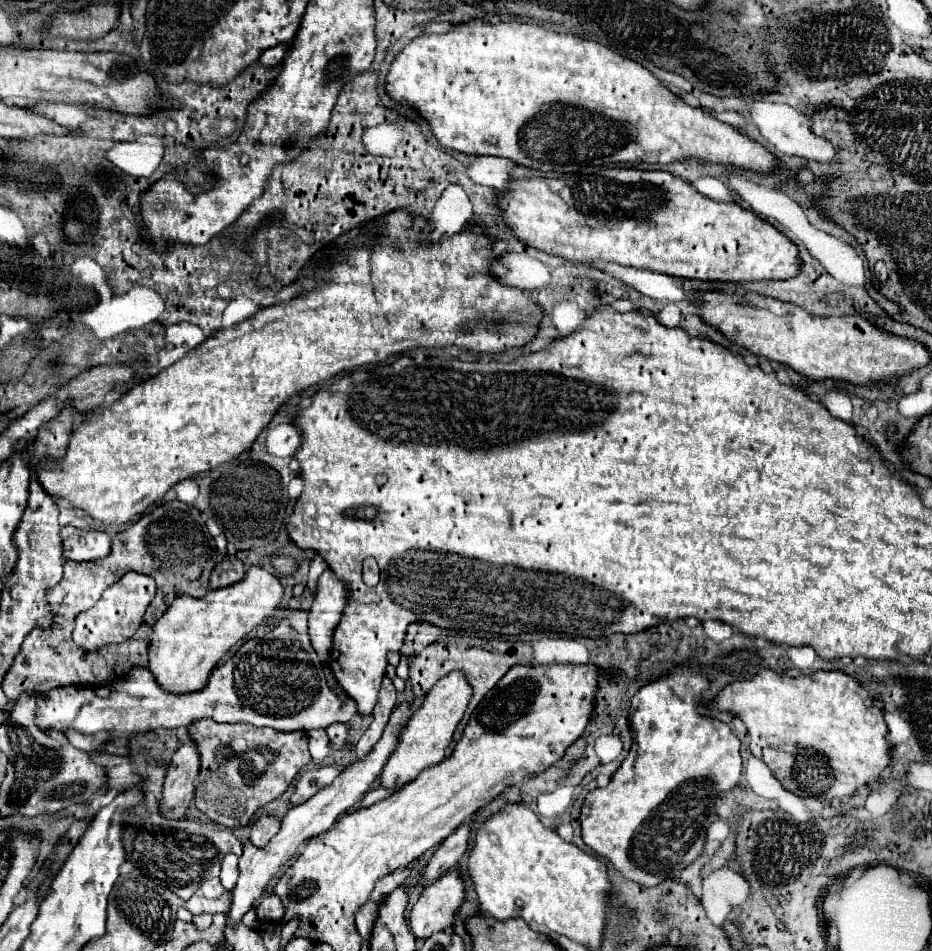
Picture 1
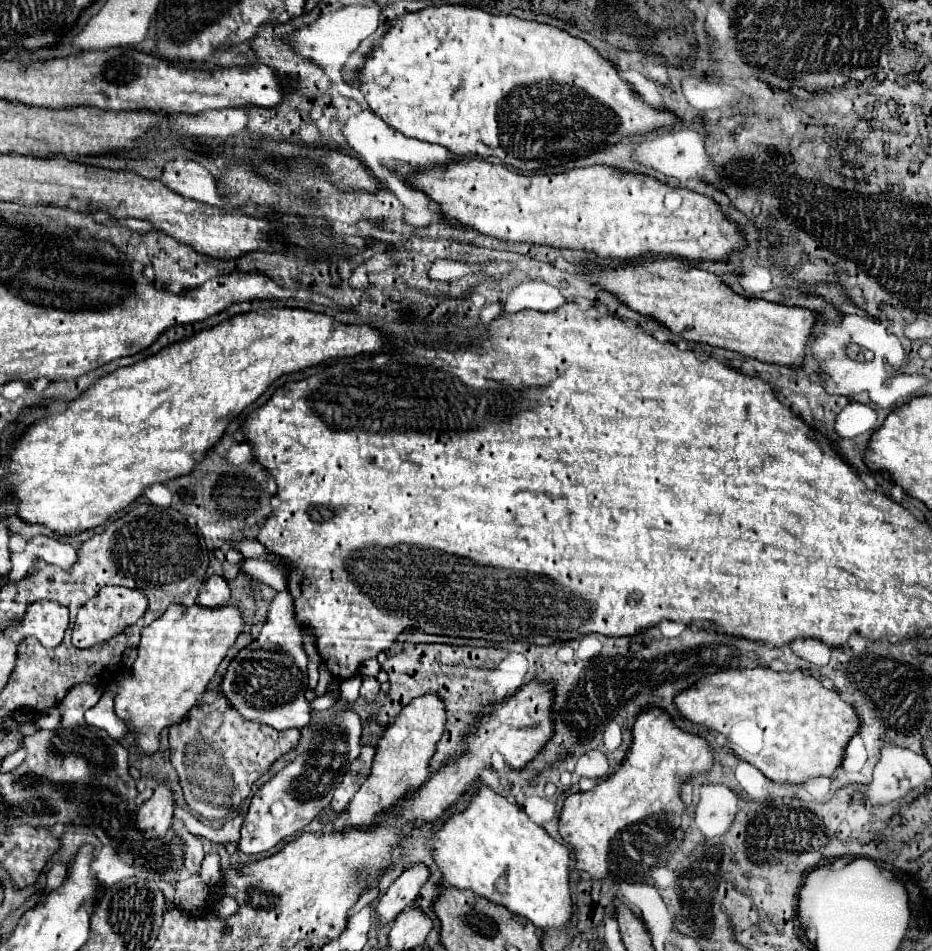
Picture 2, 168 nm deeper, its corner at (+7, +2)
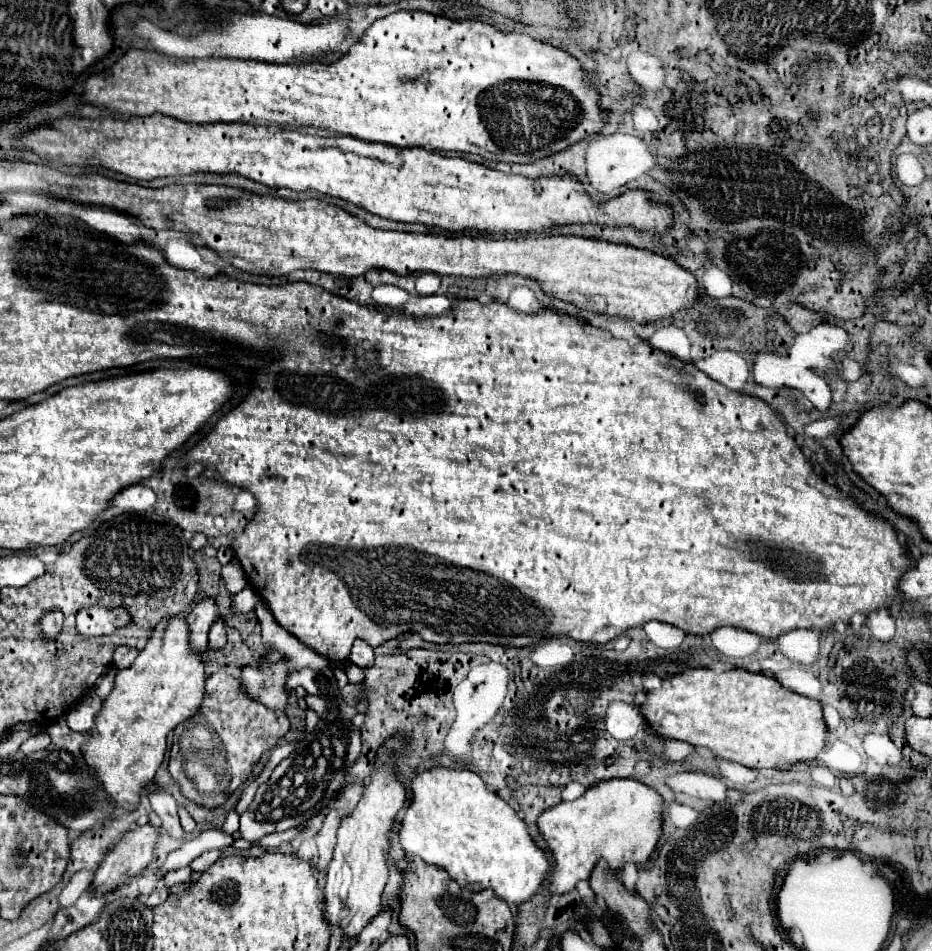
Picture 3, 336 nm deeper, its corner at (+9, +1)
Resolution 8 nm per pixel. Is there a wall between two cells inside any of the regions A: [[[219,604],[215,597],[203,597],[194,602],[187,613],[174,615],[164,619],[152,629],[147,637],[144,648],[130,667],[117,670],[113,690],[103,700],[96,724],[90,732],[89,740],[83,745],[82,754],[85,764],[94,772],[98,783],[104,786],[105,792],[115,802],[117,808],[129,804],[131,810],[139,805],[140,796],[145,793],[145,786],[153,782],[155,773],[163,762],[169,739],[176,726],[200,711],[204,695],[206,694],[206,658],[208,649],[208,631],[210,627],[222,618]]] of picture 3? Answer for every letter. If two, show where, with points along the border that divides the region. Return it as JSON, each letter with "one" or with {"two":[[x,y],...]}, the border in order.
{"A":{"two":[[184,615],[190,631],[189,642],[198,650],[205,652]]}}

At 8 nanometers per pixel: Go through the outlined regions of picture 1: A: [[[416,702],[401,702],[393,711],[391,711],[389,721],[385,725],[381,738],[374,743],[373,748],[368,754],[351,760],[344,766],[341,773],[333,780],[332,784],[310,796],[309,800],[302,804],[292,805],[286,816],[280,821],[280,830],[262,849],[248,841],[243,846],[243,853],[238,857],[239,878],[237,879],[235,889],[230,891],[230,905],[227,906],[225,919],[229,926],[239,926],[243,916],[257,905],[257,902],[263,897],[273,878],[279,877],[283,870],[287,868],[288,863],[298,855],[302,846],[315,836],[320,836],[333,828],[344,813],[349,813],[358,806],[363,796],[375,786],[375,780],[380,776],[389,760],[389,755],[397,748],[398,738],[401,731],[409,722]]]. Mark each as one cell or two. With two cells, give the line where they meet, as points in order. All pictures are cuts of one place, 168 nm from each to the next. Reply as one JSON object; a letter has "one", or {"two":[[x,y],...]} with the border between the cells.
{"A":"one"}

